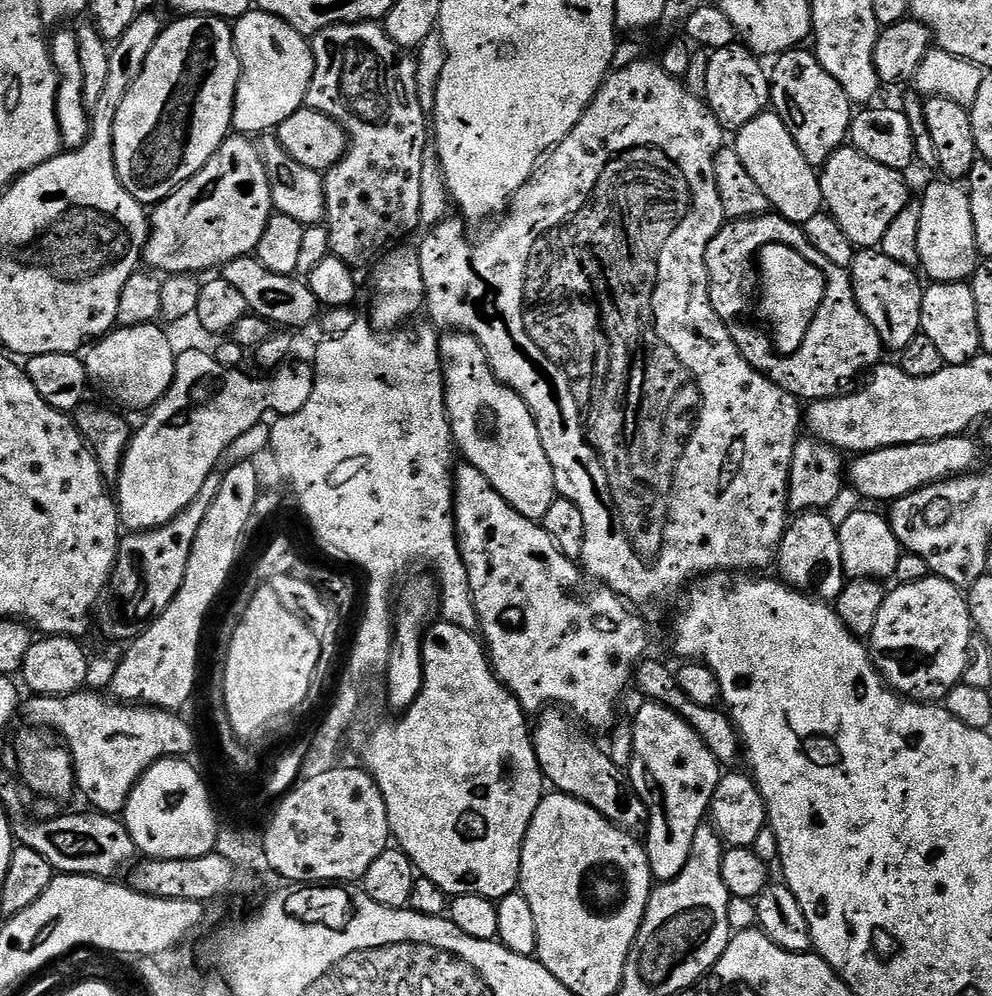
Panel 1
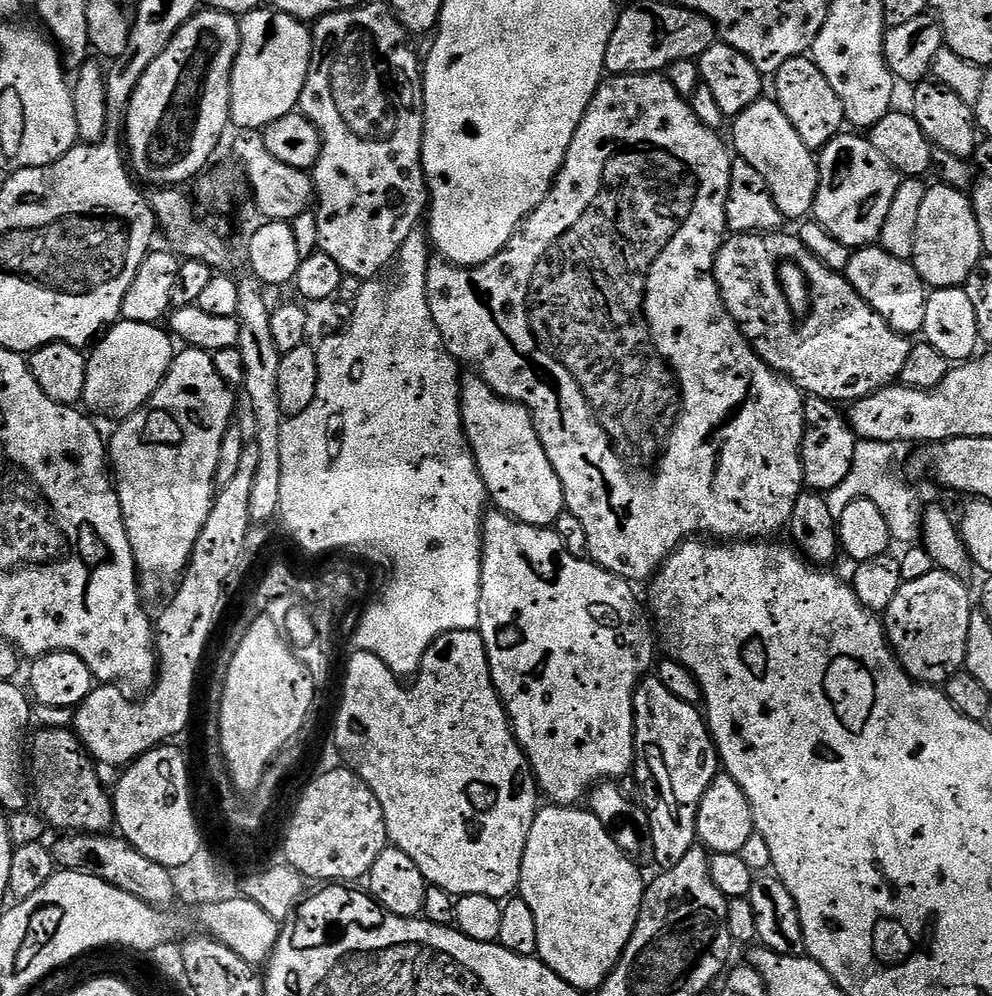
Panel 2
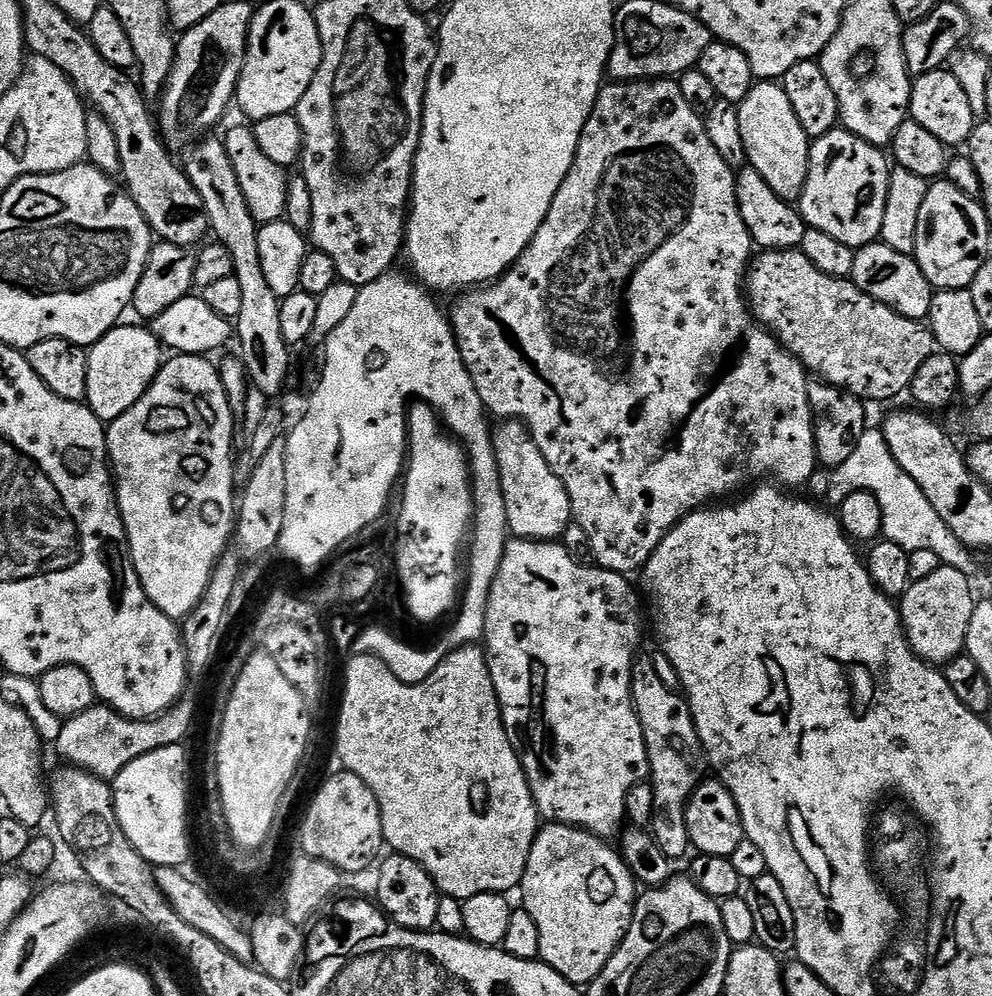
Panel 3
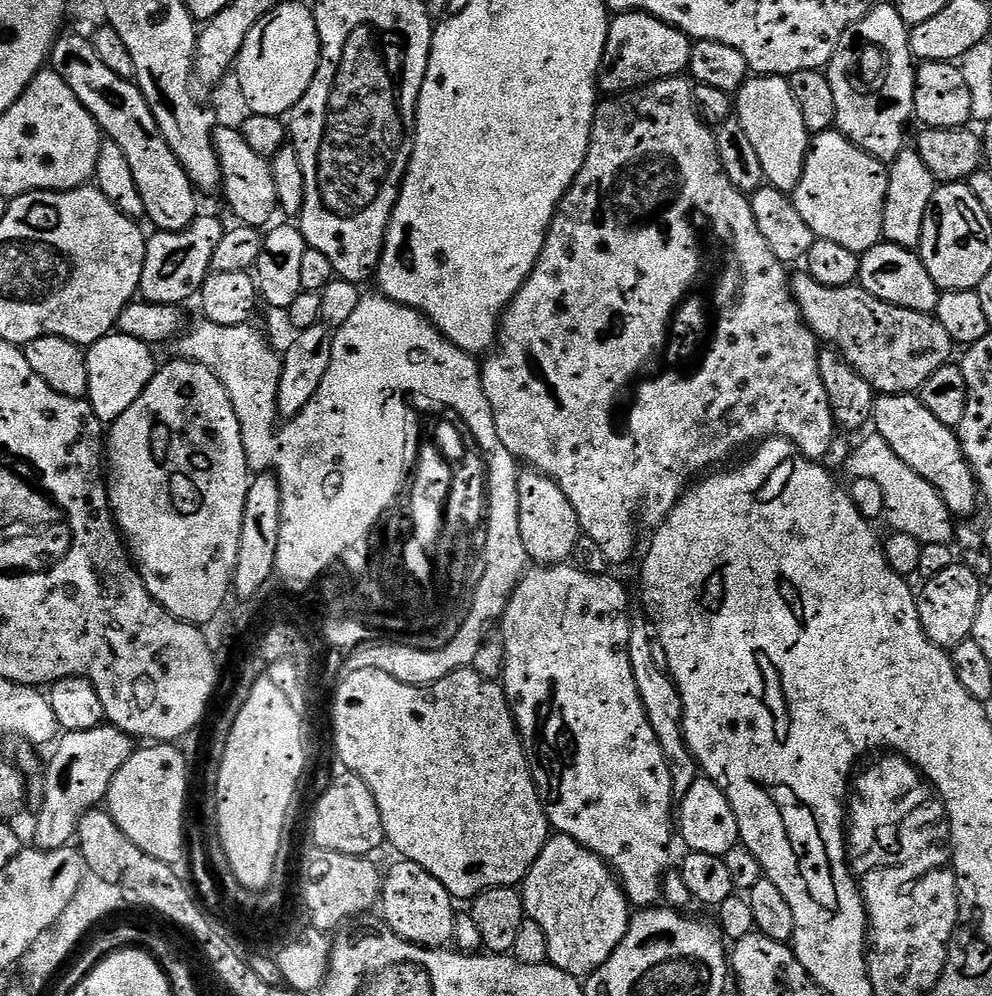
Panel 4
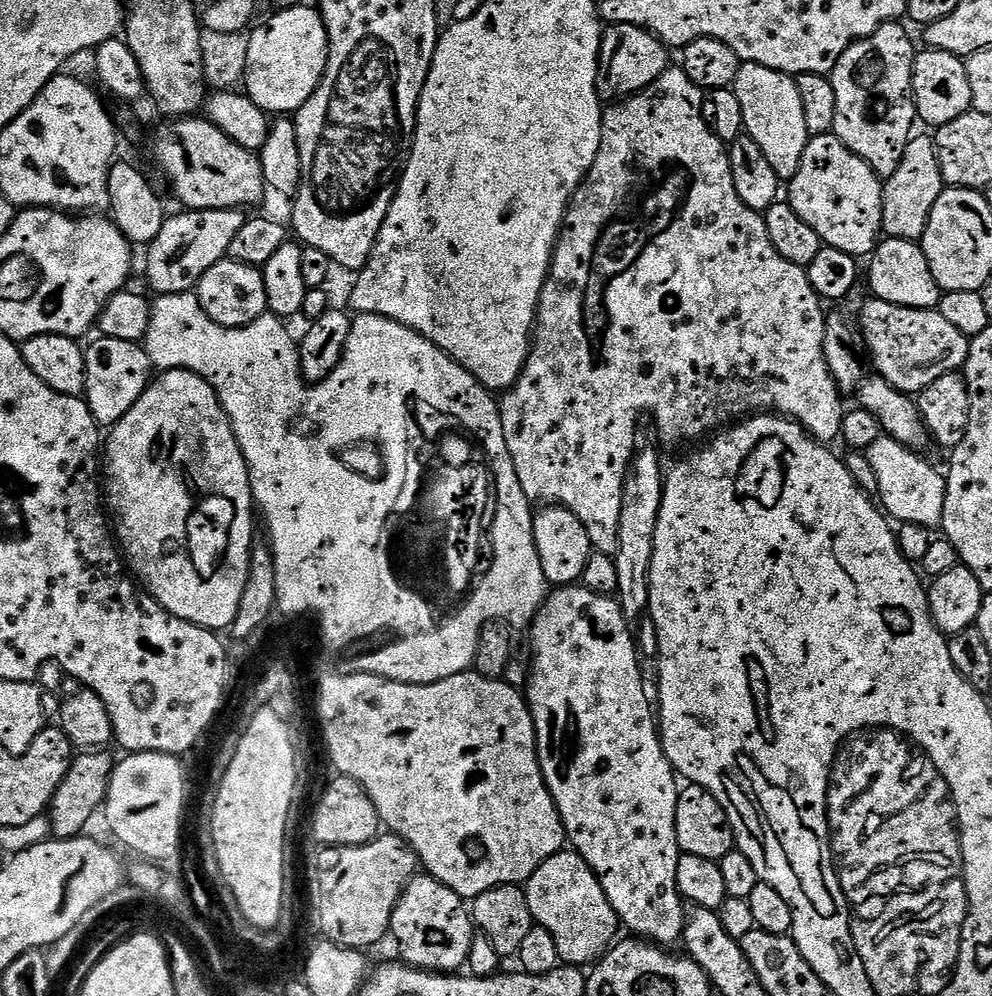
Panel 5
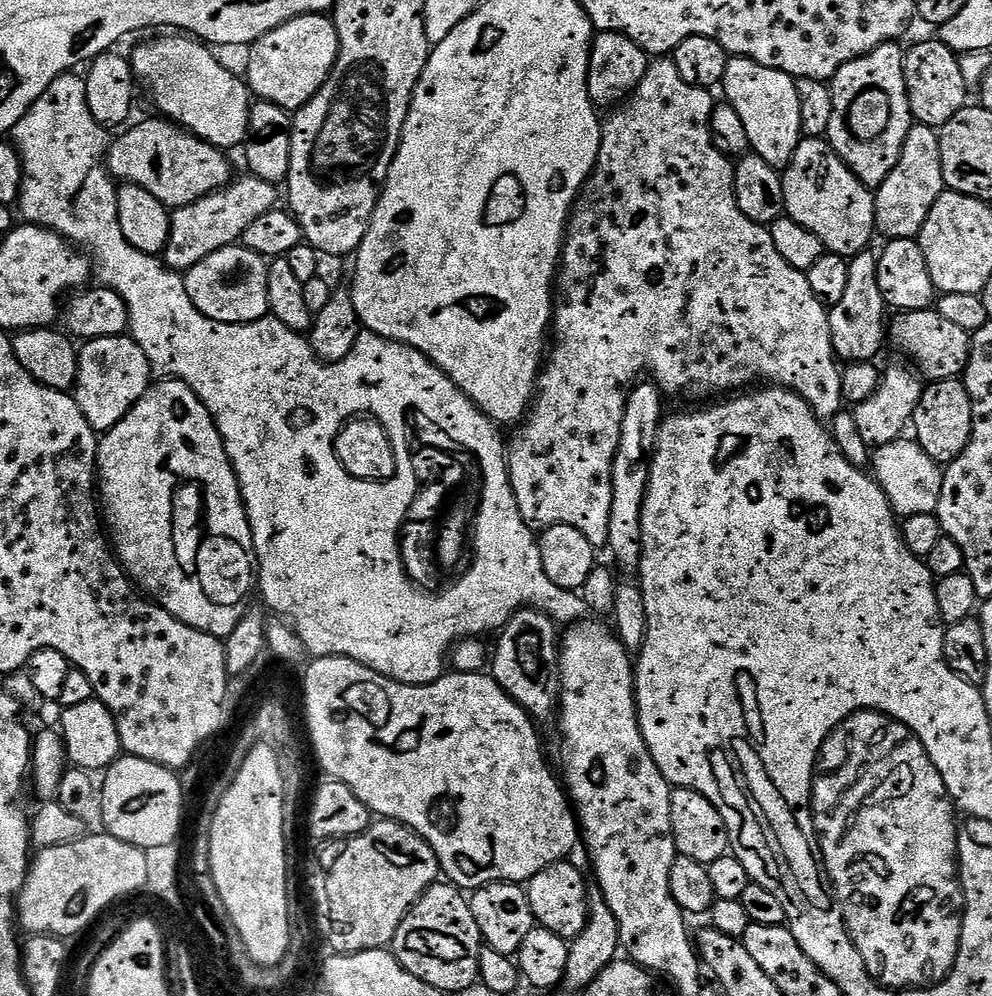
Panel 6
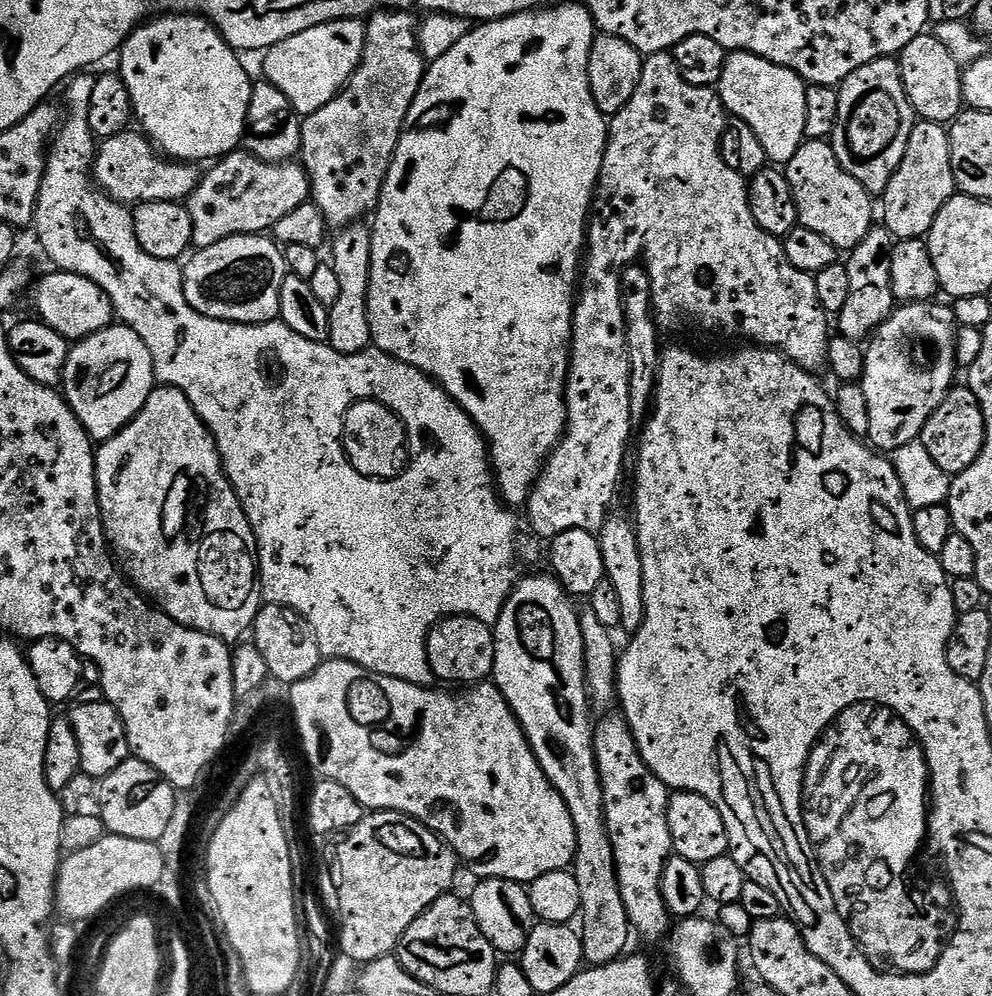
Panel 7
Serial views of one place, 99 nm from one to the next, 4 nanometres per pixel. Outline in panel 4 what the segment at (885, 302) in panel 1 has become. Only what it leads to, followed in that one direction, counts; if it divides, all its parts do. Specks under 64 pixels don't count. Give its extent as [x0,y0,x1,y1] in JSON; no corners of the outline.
[859,242,942,313]

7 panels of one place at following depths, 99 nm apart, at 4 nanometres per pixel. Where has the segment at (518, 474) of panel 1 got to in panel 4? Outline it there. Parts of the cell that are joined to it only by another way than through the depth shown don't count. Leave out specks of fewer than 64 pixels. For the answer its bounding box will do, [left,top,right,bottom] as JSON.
[518,470,582,566]

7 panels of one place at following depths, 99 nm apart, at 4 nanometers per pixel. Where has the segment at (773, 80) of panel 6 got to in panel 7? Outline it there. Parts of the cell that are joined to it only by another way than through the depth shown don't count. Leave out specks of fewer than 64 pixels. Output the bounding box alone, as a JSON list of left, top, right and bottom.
[718,52,808,166]

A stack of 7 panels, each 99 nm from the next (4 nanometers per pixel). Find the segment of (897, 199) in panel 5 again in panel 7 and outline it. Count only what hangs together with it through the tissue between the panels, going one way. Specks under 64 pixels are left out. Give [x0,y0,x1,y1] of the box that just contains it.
[883,120,957,241]

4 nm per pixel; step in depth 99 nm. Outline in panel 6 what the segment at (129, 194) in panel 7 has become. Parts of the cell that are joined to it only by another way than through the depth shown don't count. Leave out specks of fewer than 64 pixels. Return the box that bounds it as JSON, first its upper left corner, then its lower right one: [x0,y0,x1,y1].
[106,118,234,210]

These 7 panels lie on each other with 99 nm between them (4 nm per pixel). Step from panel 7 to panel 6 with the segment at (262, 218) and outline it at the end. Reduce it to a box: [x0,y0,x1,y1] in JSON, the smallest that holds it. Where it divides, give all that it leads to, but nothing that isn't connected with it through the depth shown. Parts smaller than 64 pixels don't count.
[162,174,277,274]

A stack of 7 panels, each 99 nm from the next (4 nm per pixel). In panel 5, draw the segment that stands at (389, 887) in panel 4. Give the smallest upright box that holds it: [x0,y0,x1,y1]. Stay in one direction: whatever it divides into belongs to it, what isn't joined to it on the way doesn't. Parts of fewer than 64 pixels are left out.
[390,874,474,974]

